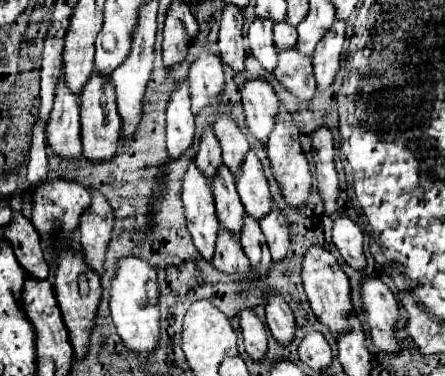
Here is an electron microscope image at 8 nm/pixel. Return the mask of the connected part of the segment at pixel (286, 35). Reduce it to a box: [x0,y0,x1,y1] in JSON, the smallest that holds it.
[274,21,296,49]

